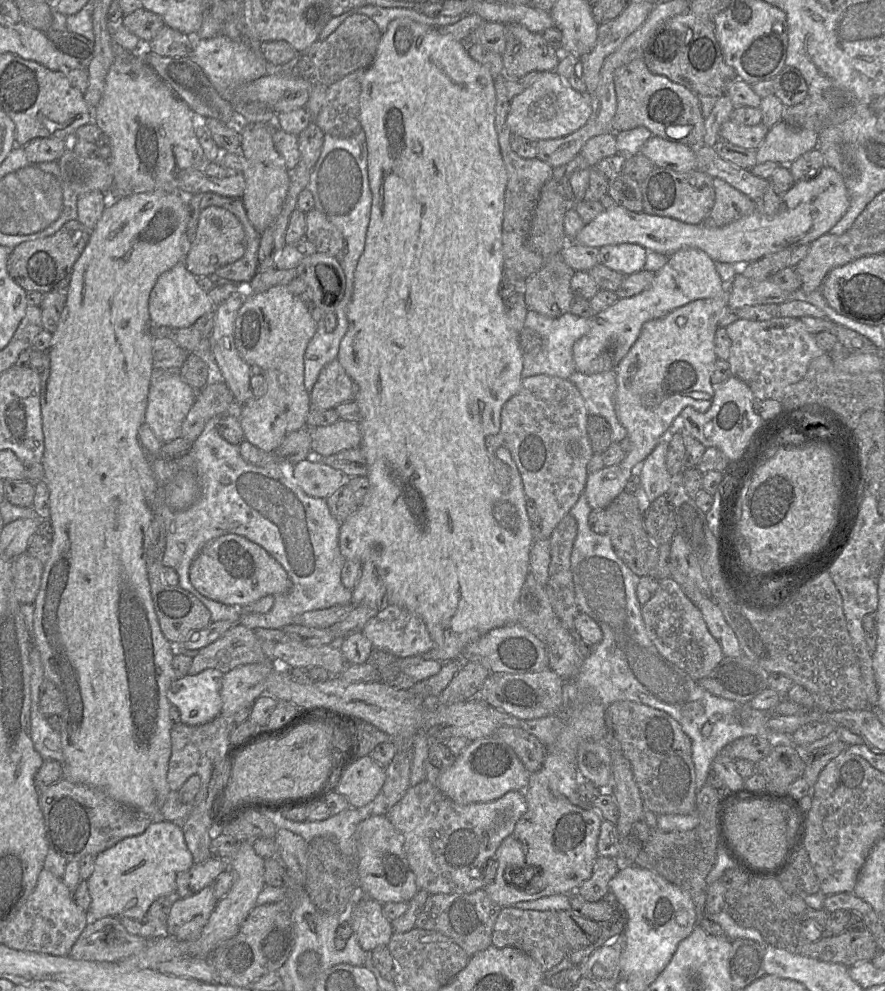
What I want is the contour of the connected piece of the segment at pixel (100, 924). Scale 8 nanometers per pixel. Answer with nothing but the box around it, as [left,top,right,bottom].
[69,917,148,962]

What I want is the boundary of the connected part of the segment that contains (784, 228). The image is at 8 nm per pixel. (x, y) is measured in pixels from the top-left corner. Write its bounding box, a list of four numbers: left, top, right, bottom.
[573,166,850,265]

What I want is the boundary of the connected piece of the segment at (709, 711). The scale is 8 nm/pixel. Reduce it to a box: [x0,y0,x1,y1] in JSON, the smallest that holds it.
[563,495,794,791]

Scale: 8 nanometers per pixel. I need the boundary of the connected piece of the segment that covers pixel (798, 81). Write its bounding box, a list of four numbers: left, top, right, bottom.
[773,65,808,106]

